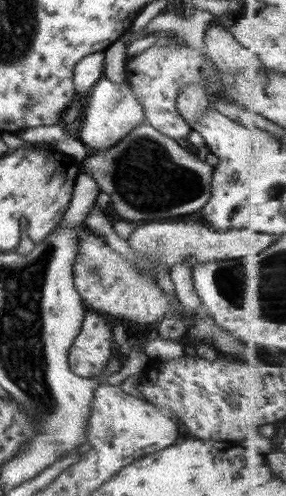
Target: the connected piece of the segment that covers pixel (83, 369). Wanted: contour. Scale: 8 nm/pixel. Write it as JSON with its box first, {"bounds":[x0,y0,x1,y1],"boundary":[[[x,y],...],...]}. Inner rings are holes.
{"bounds":[68,308,120,378],"boundary":[[[87,308],[80,333],[74,338],[74,342],[72,342],[72,346],[70,346],[68,350],[70,369],[76,373],[76,375],[83,378],[98,377],[100,373],[106,369],[106,364],[112,357],[116,356],[120,360],[117,346],[112,337],[112,325],[106,323],[106,319],[104,319],[102,313]]]}

